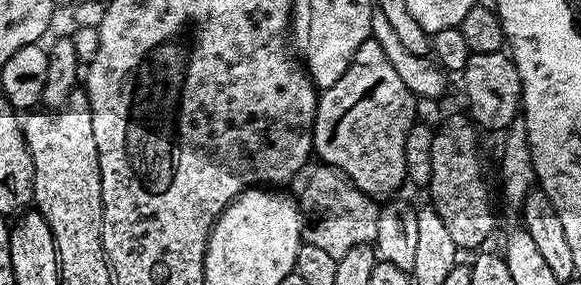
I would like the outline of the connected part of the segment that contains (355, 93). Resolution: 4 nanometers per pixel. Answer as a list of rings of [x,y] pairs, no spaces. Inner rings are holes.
[[[374,41],[363,42],[354,52],[354,60],[346,72],[342,72],[342,80],[329,90],[319,95],[316,104],[316,119],[312,129],[312,145],[315,157],[323,165],[345,174],[360,191],[377,200],[387,200],[397,193],[400,185],[405,185],[406,172],[406,132],[410,132],[413,122],[417,121],[416,98],[402,84],[398,72],[394,72],[394,64],[386,60],[386,52]]]

